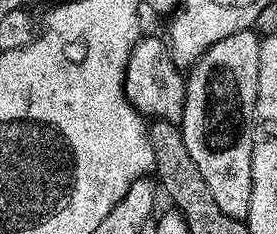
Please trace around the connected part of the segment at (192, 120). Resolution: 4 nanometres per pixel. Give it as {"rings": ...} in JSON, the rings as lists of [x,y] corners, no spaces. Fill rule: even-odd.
{"rings":[[[254,28],[242,29],[233,35],[229,35],[225,39],[221,39],[217,43],[213,43],[213,47],[209,47],[202,53],[198,61],[190,66],[189,72],[186,74],[187,98],[183,104],[183,120],[181,128],[183,138],[185,139],[185,147],[189,147],[189,155],[193,155],[193,163],[197,163],[197,167],[201,171],[201,179],[205,179],[205,184],[209,186],[209,191],[213,191],[213,199],[217,199],[217,207],[221,207],[221,211],[225,211],[225,215],[230,217],[246,218],[249,211],[249,199],[253,195],[253,167],[251,160],[253,159],[253,136],[250,132],[243,133],[243,128],[248,128],[248,119],[254,118],[255,100],[257,99],[257,79],[259,78],[259,43],[261,37]]]}

